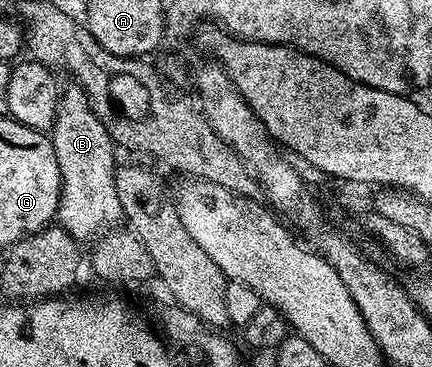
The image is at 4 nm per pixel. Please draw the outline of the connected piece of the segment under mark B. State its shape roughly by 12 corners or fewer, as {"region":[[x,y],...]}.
{"region":[[76,83],[51,130],[56,220],[89,243],[122,220],[110,126]]}

